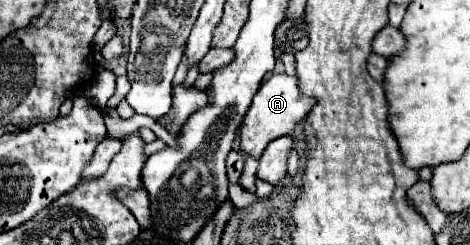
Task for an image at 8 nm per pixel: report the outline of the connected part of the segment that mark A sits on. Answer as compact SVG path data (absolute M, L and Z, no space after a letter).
M273 74L267 82L261 84L257 94L253 96L253 104L251 104L249 112L245 114L245 120L243 120L241 128L239 128L241 150L247 156L253 156L257 160L271 140L291 134L293 128L299 124L299 120L305 120L305 116L309 114L309 110L313 106L315 106L313 98L301 96L299 86L297 86L297 76Z

